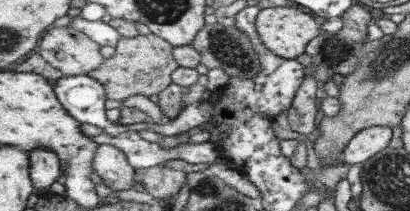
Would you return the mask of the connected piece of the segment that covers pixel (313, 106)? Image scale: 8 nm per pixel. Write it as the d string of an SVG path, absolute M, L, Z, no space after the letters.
M307 76L297 92L292 107L288 110L291 128L298 133L312 137L316 134L319 119L322 117L320 100L322 92L315 78Z

